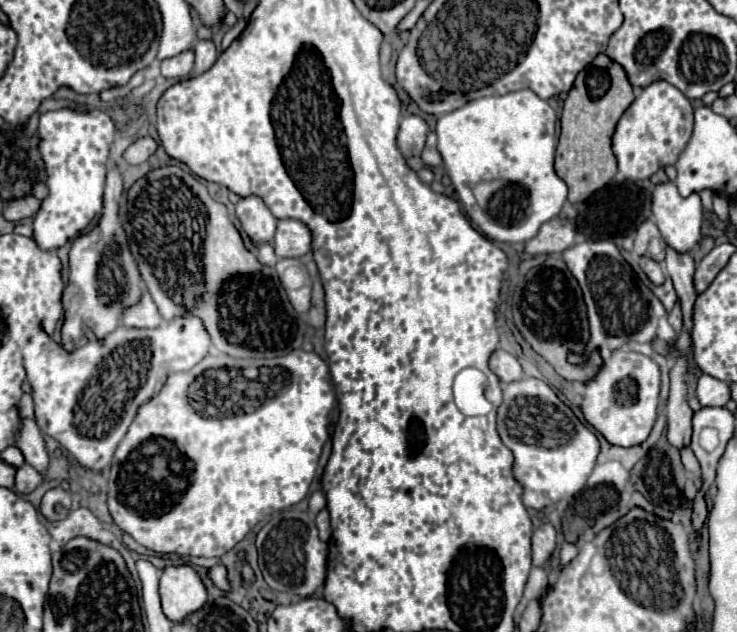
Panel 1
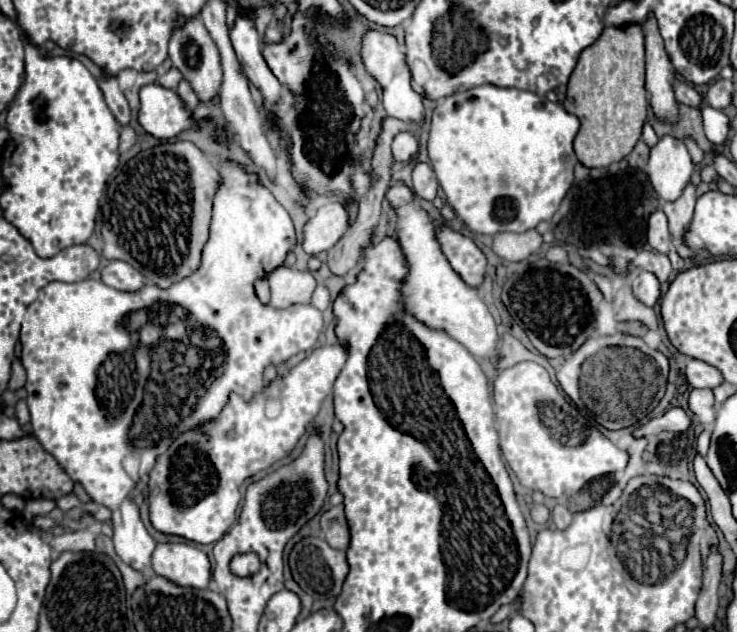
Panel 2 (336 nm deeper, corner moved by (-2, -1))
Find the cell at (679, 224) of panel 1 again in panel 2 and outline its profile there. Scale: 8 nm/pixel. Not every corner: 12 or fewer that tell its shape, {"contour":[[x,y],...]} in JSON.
{"contour":[[664,136],[646,174],[660,200],[678,200],[694,164],[682,140]]}

